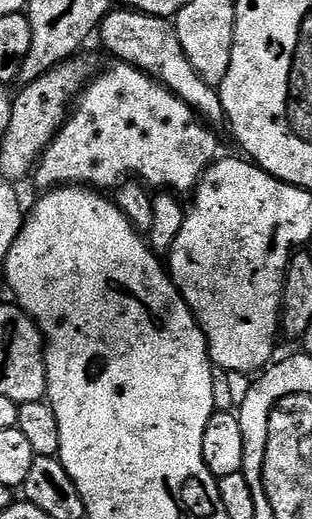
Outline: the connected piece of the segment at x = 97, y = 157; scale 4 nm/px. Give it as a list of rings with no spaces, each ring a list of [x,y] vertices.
[[[120,62],[112,65],[114,68],[109,68],[105,73],[94,75],[93,79],[85,85],[83,91],[76,97],[75,107],[70,111],[66,122],[60,130],[57,131],[57,136],[41,153],[41,158],[37,162],[35,171],[32,173],[31,180],[41,187],[41,190],[52,190],[62,186],[88,186],[94,190],[116,190],[125,183],[129,177],[145,181],[146,185],[153,190],[168,190],[170,193],[186,194],[192,193],[197,185],[201,182],[201,177],[205,175],[210,164],[218,159],[217,152],[217,136],[212,127],[206,124],[196,112],[191,110],[191,106],[187,106],[187,102],[183,102],[171,90],[167,90],[158,80],[154,80],[152,76],[148,76],[146,72],[141,72],[135,66],[123,64]]]

